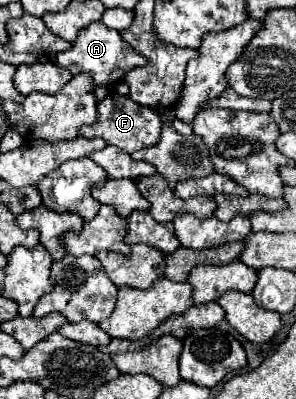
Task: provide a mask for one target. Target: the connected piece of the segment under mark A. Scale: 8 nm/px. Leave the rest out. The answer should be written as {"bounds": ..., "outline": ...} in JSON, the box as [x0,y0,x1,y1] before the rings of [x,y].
{"bounds":[55,21,147,85],"outline":[[[95,21],[87,29],[79,31],[73,47],[67,51],[61,51],[55,57],[55,63],[59,67],[69,69],[73,75],[81,73],[81,71],[89,71],[97,85],[105,85],[105,83],[115,83],[119,79],[123,79],[125,73],[133,67],[147,65],[147,59],[143,55],[139,55],[137,51],[133,51],[133,47],[121,39],[119,31],[105,27],[101,21]]]}

